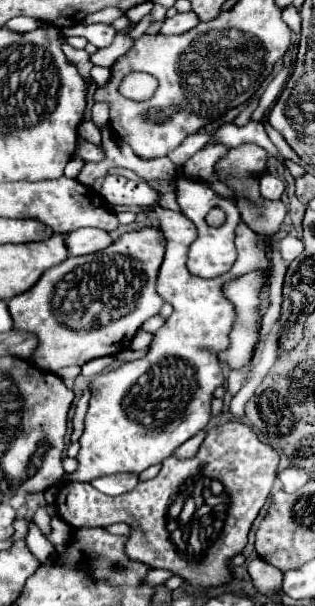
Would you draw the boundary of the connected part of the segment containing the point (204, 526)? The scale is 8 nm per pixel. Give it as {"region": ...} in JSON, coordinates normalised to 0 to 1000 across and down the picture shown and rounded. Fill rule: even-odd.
{"region":[[[727,695],[657,711],[619,754],[530,754],[492,790],[378,820],[327,817],[289,797],[213,797],[181,814],[181,847],[232,870],[410,863],[422,870],[403,896],[416,922],[486,939],[537,939],[613,965],[689,969],[733,955],[727,922],[778,903],[797,863],[879,790],[879,771],[886,748],[867,738],[829,731],[790,701]],[[625,883],[632,903],[613,903]]]}

